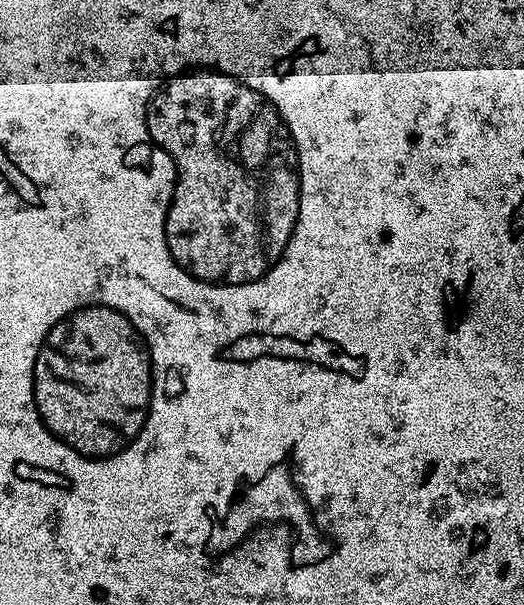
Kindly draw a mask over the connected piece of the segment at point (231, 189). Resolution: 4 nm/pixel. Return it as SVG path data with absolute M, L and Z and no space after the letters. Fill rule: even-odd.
M188 70L178 76L172 76L151 97L151 102L147 105L147 129L152 141L175 164L175 193L171 195L171 206L167 209L167 245L171 257L191 276L198 274L199 252L207 252L207 244L211 244L211 248L215 248L215 244L243 244L243 224L255 224L255 208L271 208L271 204L275 204L275 192L271 192L271 184L299 184L299 158L295 143L291 141L287 125L280 118L279 111L260 92L253 91L240 80L234 80L223 72Z

